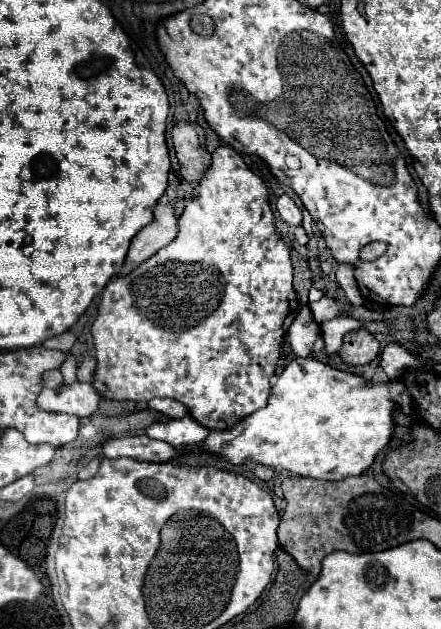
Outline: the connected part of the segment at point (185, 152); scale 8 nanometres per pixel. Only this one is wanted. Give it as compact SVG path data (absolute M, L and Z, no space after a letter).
M177 123L171 131L175 153L179 159L179 175L187 183L201 179L211 163L211 155L201 147L197 131L189 123Z

